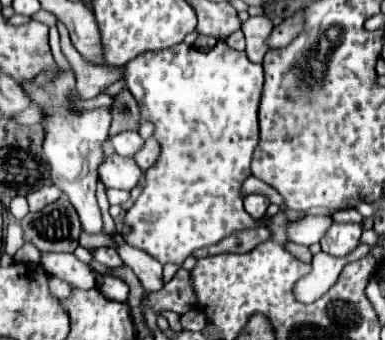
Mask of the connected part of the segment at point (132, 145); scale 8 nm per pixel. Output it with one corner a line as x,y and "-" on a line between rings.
121,131
119,135
111,137
111,147
115,153
131,157
139,147
143,145
143,139
139,137
137,131

